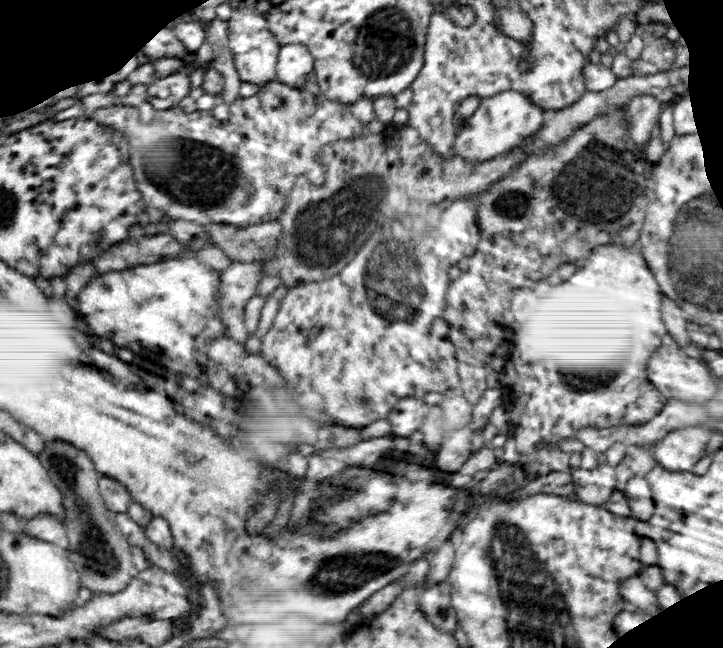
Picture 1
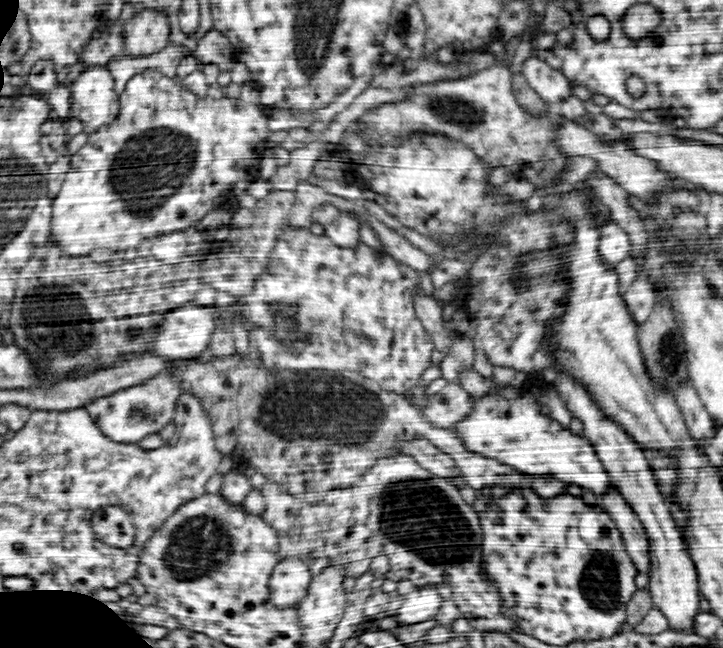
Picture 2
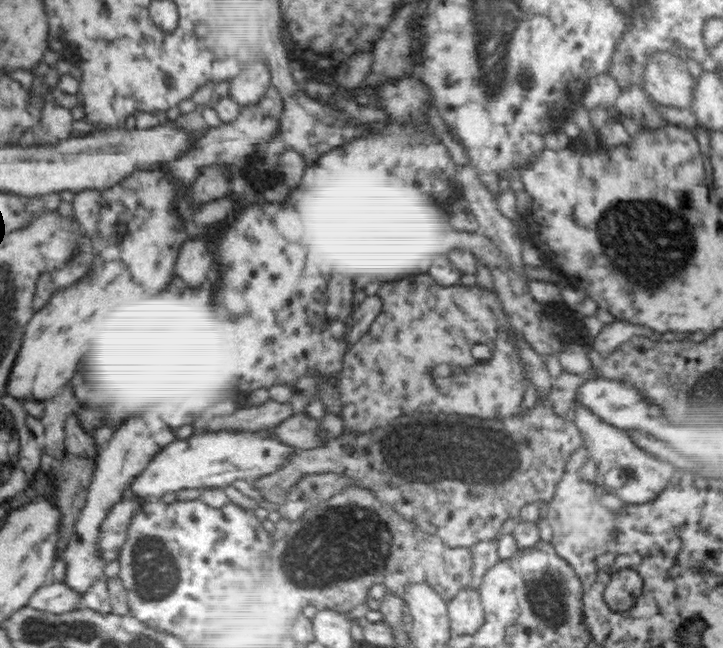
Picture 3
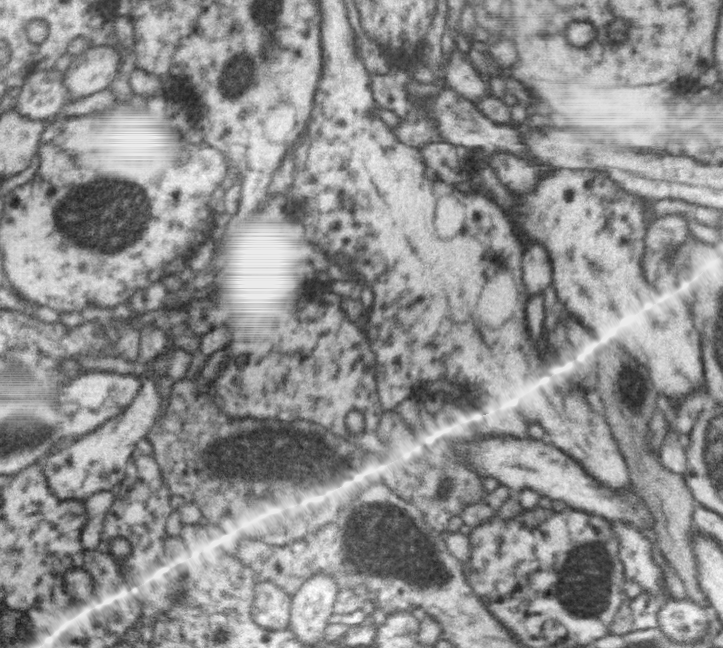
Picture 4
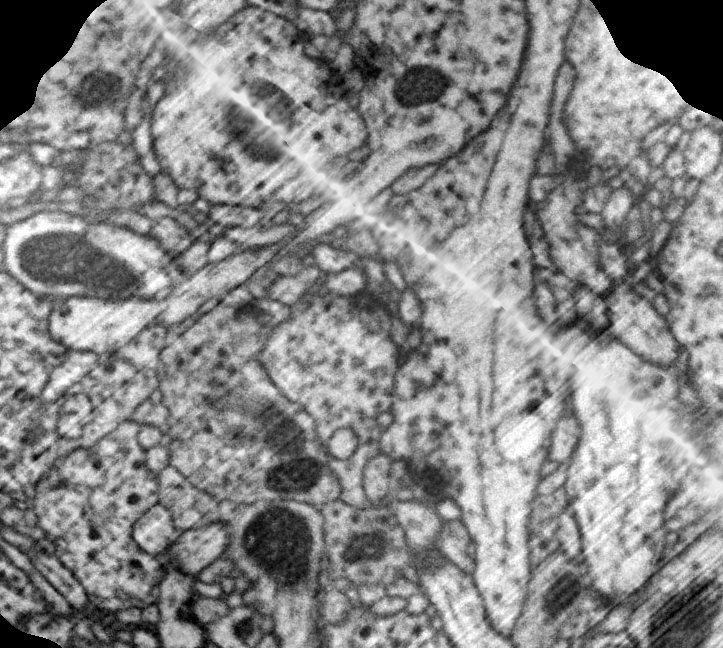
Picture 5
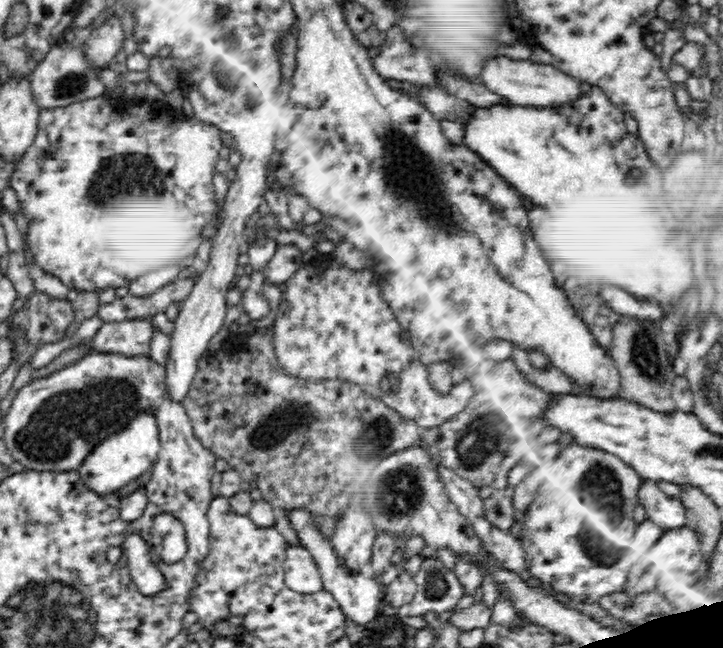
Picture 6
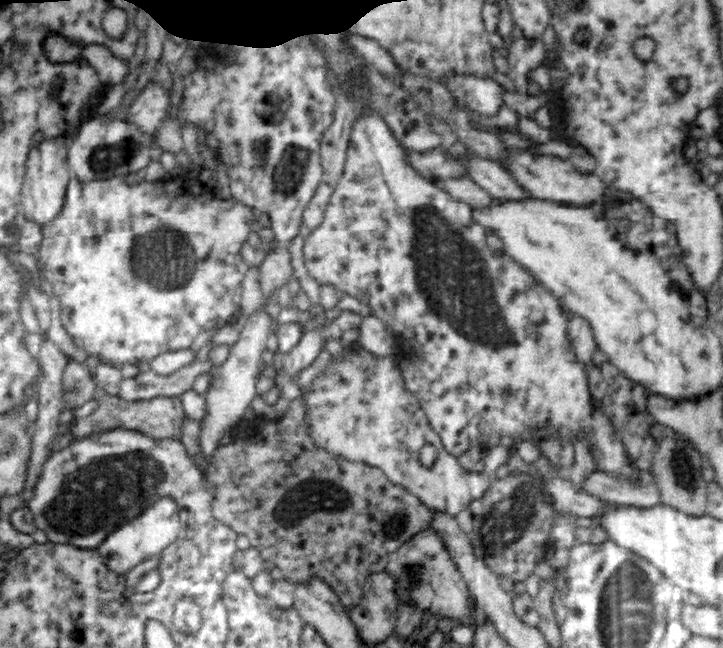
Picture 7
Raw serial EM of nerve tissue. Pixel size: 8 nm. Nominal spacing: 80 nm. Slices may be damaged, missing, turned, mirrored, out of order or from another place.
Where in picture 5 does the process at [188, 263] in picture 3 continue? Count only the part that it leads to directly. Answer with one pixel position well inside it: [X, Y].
[564, 440]

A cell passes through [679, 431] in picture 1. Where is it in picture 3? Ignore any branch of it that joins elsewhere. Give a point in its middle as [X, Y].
[667, 79]

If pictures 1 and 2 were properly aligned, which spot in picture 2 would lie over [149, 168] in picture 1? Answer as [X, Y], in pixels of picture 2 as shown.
[463, 544]

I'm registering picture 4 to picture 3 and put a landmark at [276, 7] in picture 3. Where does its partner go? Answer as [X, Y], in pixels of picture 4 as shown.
[444, 8]

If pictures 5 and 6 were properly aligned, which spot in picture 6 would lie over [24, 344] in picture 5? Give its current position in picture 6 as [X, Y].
[83, 515]

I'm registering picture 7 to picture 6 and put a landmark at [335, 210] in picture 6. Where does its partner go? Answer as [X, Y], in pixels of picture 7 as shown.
[361, 296]

